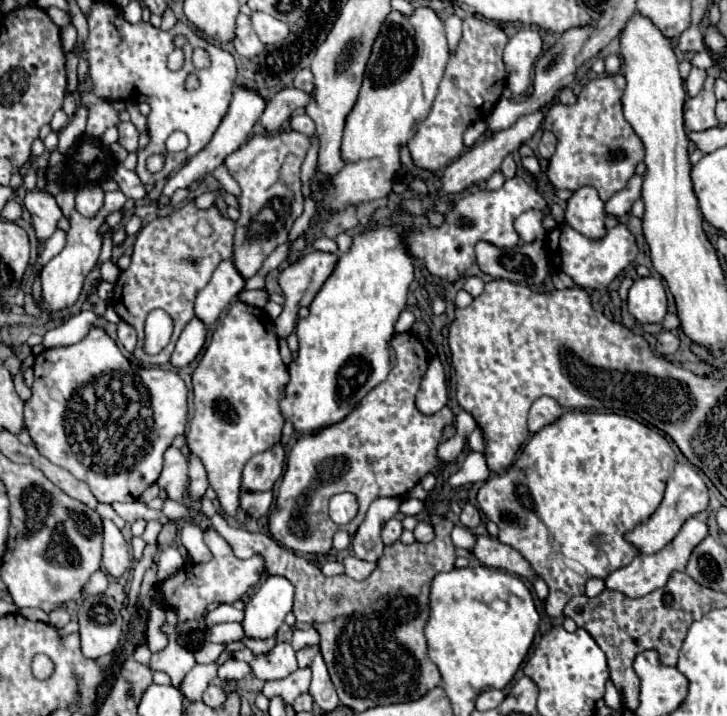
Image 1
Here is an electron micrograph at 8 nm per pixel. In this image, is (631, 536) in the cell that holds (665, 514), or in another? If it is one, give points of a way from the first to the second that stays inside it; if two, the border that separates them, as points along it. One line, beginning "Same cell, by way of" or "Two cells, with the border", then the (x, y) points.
Same cell, by way of (656, 535)

